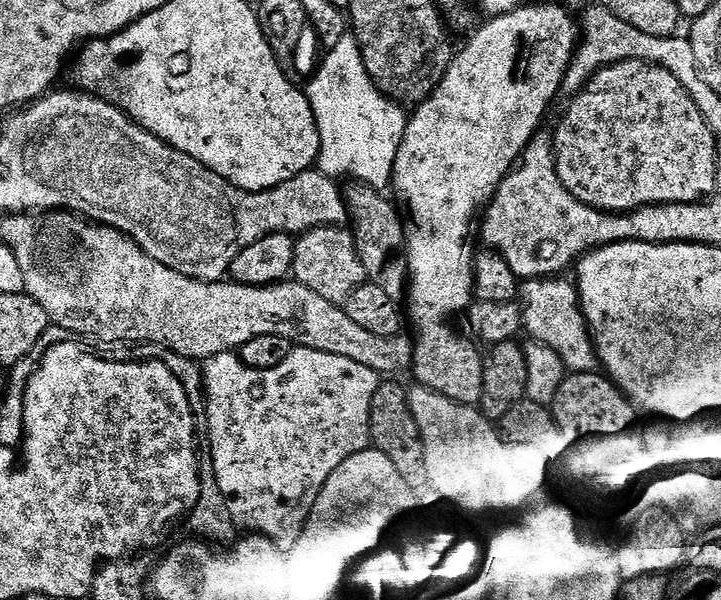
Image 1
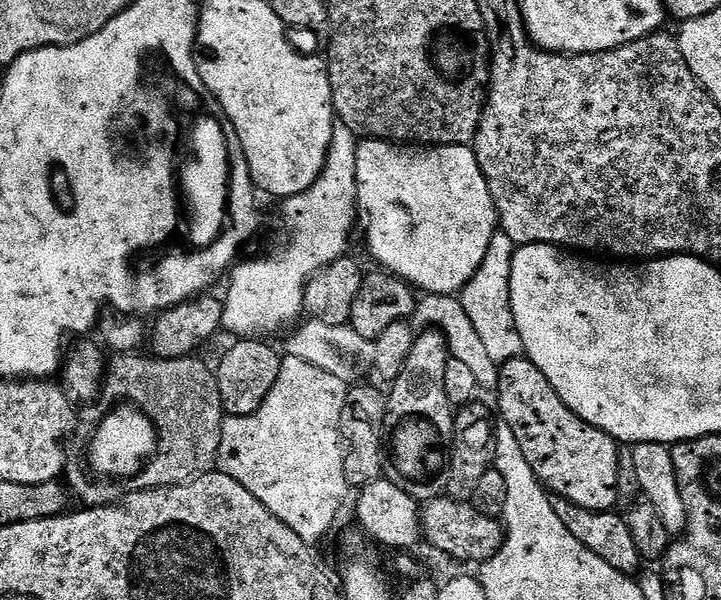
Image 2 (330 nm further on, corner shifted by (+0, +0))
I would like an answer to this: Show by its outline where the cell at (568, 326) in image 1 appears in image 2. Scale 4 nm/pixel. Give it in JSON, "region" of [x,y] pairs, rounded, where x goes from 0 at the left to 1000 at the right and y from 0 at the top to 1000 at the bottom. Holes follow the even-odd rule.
{"region":[[[698,383],[689,385],[680,403],[680,417],[674,417],[674,430],[669,430],[669,443],[663,443],[657,463],[652,463],[652,470],[635,493],[653,542],[669,563],[670,582],[680,590],[688,608],[714,600],[727,585],[707,510],[707,443],[717,412]]]}

